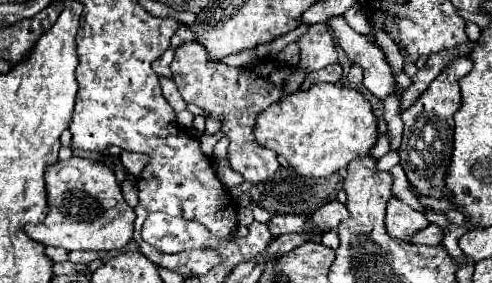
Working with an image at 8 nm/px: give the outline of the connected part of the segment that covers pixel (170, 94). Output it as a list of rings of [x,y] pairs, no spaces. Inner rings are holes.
[[[160,78],[160,86],[162,86],[162,92],[164,92],[164,98],[168,100],[168,104],[174,108],[174,112],[182,112],[186,108],[186,102],[184,98],[180,96],[176,84],[172,78]]]

